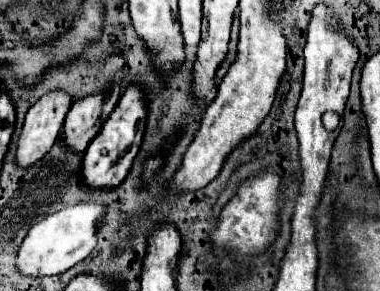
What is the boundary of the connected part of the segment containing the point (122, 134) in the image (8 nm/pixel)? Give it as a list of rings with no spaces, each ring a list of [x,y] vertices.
[[[129,87],[117,107],[113,109],[113,113],[109,115],[109,119],[103,123],[101,131],[97,133],[97,137],[89,143],[85,157],[83,157],[83,167],[81,167],[81,181],[85,187],[89,189],[115,189],[117,185],[123,183],[123,179],[127,177],[137,151],[141,147],[141,137],[143,137],[143,127],[145,127],[145,113],[147,113],[147,105],[145,105],[145,95],[139,87]]]

